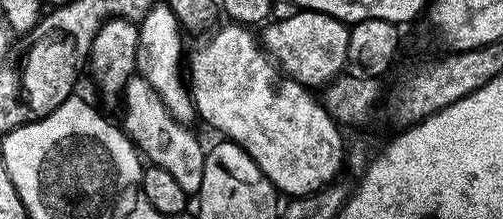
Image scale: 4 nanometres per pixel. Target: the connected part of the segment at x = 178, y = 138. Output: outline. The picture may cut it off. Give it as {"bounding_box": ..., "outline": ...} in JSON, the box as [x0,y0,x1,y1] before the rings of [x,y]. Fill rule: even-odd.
{"bounding_box":[121,76,205,196],"outline":[[[136,76],[129,80],[127,89],[121,95],[127,107],[123,110],[121,129],[130,138],[136,150],[150,165],[165,168],[185,188],[188,196],[198,195],[201,188],[201,172],[205,172],[205,146],[199,143],[190,125],[178,122],[161,100],[159,93],[149,80]]]}

